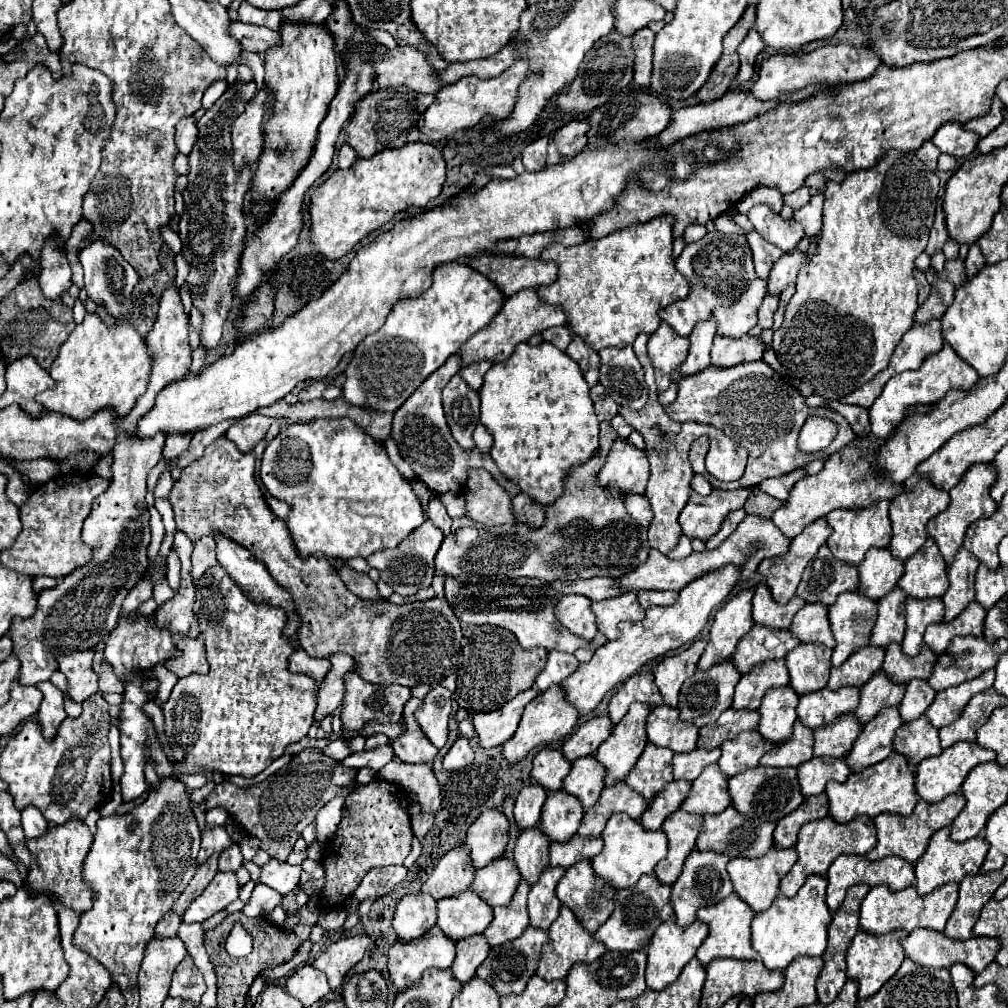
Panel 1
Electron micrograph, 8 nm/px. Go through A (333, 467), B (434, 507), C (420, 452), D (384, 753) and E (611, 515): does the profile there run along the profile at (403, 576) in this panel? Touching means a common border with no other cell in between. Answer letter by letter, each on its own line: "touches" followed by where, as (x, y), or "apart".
A: touches (398, 543)
B: touches (437, 526)
C: apart
D: apart
E: touches (435, 554)

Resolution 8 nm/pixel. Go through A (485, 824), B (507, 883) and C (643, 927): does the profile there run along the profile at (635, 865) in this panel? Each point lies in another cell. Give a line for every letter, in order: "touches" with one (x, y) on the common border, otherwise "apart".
A: apart
B: apart
C: touches (636, 883)

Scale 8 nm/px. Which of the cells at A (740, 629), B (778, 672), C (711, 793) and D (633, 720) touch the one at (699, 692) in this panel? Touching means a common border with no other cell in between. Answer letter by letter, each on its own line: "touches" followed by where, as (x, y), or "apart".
A: touches (712, 666)
B: touches (733, 691)
C: apart
D: apart

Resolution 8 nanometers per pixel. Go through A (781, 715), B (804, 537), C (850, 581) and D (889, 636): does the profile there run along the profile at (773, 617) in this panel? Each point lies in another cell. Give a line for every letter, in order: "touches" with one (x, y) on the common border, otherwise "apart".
A: apart
B: touches (772, 595)
C: touches (801, 599)
D: apart

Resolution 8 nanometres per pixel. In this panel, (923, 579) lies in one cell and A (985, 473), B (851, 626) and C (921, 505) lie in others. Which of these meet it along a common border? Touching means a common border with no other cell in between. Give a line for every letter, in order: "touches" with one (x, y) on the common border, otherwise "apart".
A: touches (938, 550)
B: apart
C: touches (917, 550)

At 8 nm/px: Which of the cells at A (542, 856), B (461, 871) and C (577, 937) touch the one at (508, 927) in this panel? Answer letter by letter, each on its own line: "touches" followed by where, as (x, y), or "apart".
A: touches (526, 882)
B: apart
C: apart

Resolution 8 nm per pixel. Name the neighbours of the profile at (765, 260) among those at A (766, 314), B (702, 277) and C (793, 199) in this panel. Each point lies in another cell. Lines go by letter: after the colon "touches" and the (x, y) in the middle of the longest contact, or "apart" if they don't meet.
A: apart
B: touches (751, 255)
C: apart

